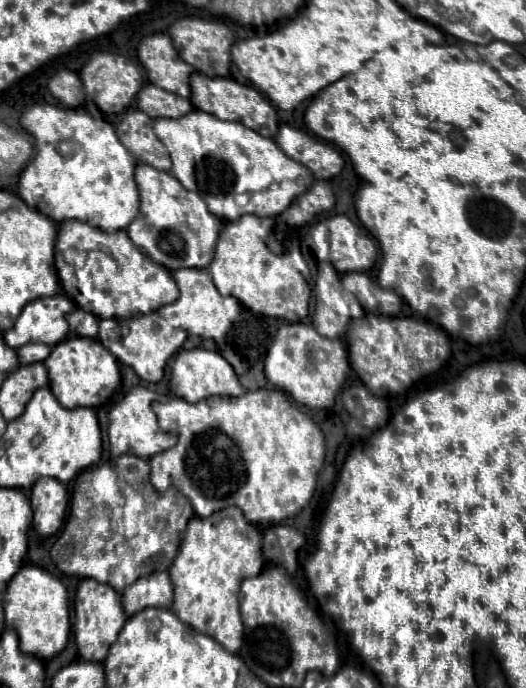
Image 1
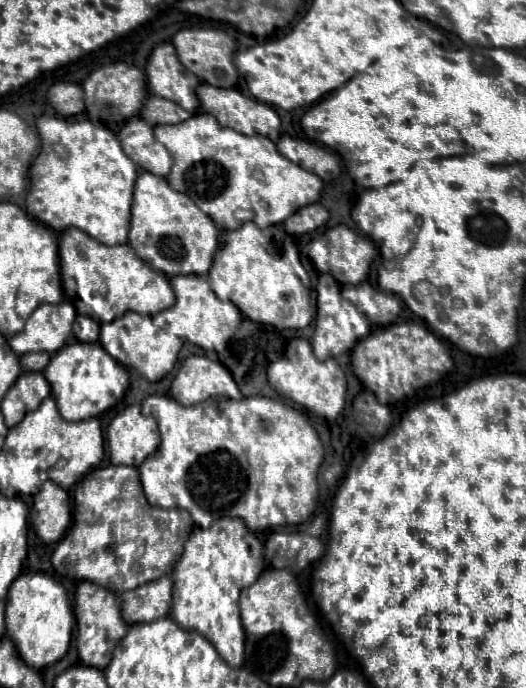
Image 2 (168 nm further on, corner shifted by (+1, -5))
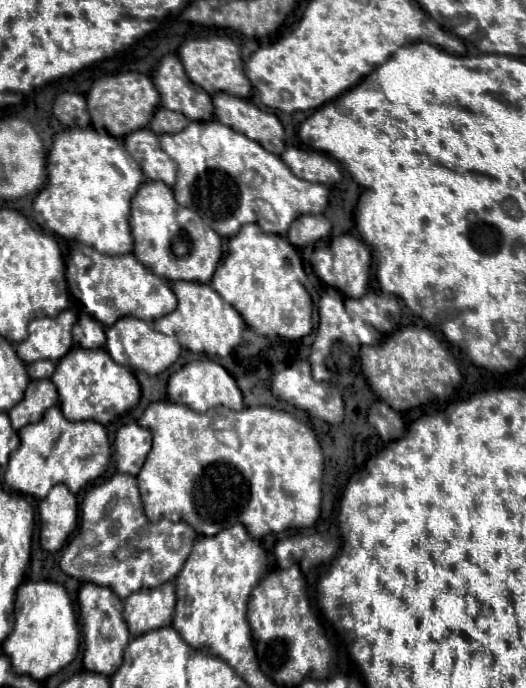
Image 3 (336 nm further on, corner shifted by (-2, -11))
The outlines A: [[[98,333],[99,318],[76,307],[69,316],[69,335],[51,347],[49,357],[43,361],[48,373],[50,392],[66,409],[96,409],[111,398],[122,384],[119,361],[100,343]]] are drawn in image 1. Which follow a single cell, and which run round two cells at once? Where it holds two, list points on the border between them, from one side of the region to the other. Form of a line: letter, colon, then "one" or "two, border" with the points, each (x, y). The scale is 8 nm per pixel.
A: two, border (69, 335), (83, 336), (96, 338)

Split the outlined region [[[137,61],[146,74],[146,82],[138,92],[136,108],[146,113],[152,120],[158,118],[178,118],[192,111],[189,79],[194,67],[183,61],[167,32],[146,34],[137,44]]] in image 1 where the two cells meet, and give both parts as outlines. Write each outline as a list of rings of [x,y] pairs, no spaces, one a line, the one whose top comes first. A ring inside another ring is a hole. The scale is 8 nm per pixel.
[[[155,32],[146,34],[137,44],[137,61],[142,66],[146,81],[153,83],[156,87],[160,87],[170,93],[176,93],[180,97],[189,98],[191,89],[189,87],[189,79],[192,72],[195,72],[194,67],[183,61],[174,47],[172,38],[167,35],[167,32]]]
[[[147,81],[138,92],[135,106],[152,120],[183,117],[193,109],[190,98],[180,97]]]

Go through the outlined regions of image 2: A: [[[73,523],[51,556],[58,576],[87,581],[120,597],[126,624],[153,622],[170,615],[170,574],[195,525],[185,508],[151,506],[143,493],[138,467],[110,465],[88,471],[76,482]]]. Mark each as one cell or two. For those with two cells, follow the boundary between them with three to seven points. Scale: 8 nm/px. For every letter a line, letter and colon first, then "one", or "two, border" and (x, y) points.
A: two, border (169, 575), (161, 575), (146, 581), (137, 587), (128, 589), (119, 596)

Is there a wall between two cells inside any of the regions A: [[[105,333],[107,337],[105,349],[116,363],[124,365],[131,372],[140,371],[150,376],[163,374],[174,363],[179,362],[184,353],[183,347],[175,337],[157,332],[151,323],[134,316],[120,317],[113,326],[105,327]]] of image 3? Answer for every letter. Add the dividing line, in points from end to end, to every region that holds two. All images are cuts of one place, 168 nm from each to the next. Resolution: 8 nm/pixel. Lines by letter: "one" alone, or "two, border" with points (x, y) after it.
A: one

